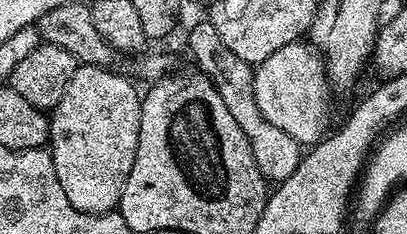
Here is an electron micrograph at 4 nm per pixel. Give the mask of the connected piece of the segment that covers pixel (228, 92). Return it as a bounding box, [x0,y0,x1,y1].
[186,20,302,184]

